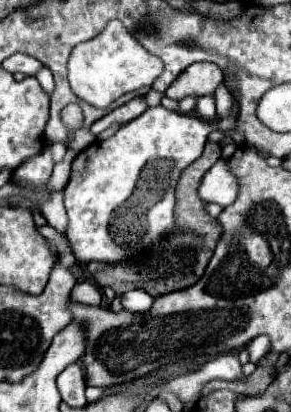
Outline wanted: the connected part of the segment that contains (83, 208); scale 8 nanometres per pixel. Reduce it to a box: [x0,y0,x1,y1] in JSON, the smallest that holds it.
[63,105,215,263]

